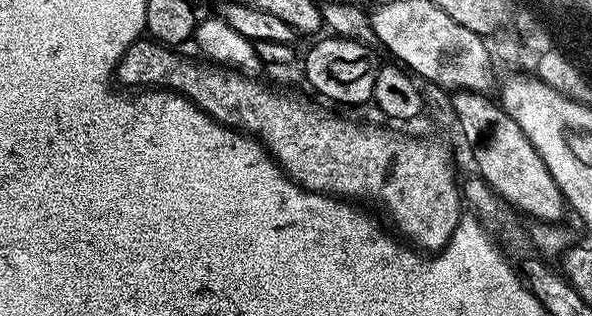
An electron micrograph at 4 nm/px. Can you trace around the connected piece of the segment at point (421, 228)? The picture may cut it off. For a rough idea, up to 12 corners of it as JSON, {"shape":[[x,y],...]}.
{"shape":[[136,38],[114,79],[186,96],[295,184],[380,200],[441,252],[465,203],[441,141],[322,112]]}

